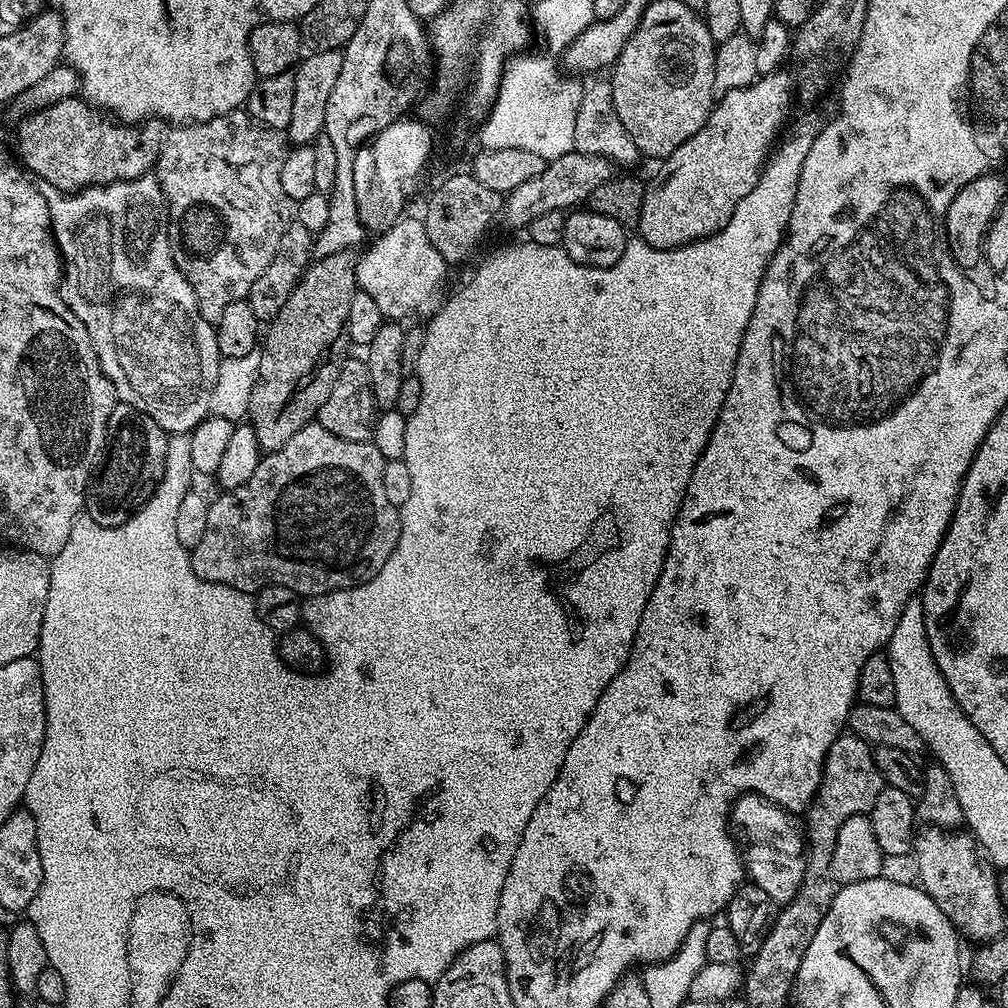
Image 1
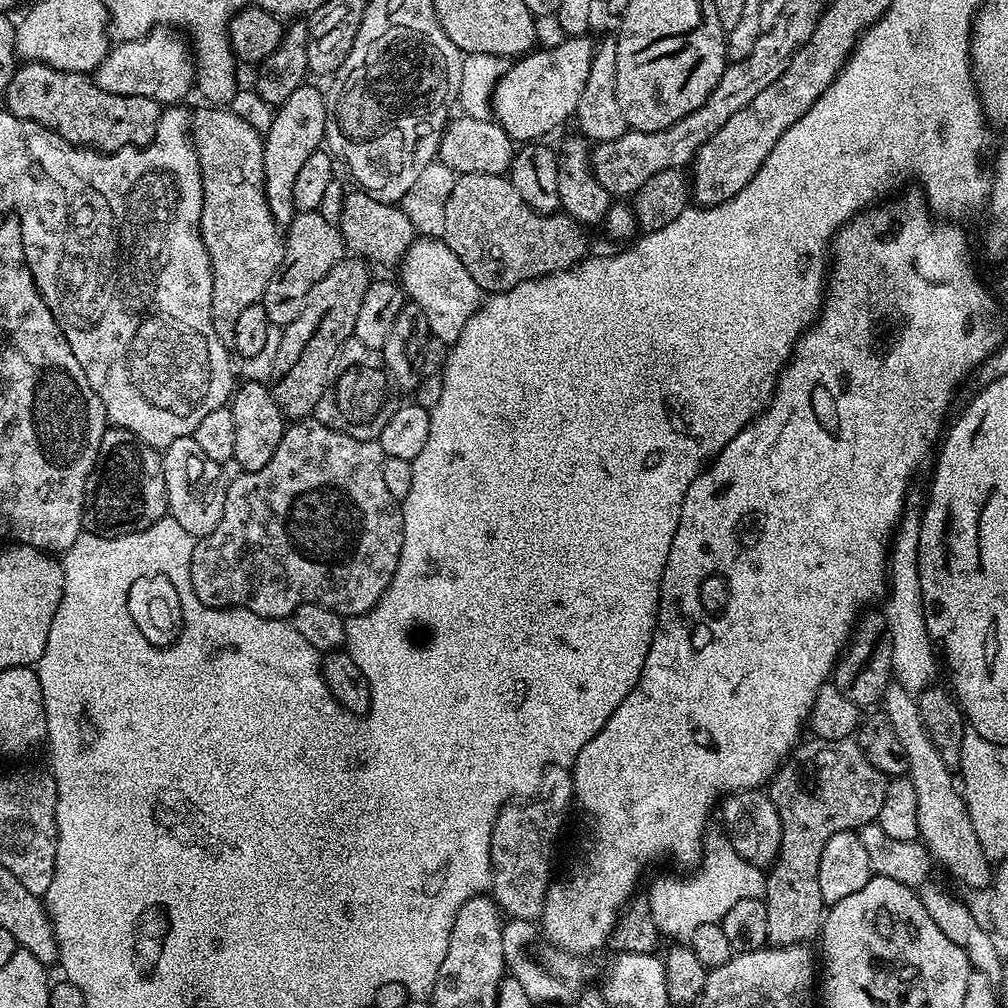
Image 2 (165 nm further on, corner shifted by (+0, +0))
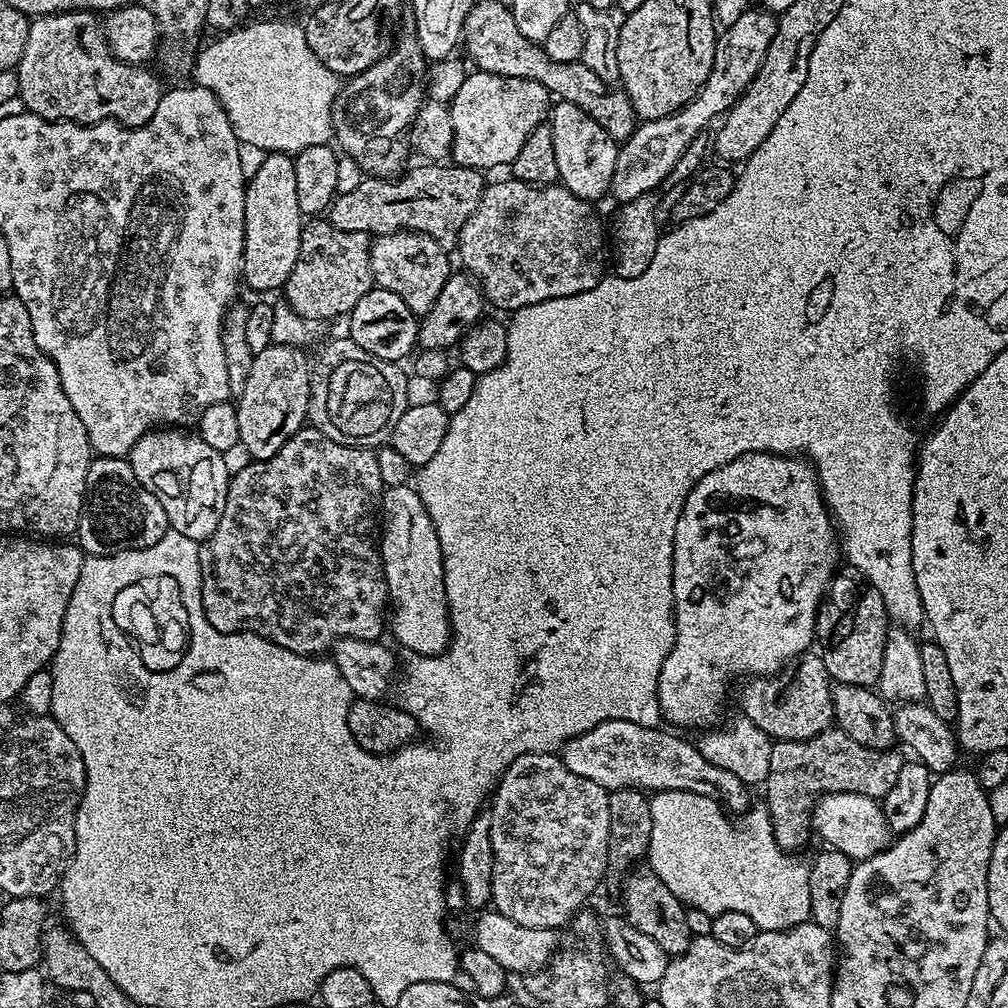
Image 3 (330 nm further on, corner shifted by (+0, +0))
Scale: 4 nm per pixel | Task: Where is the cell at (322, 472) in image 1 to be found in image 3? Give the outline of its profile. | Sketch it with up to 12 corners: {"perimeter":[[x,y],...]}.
{"perimeter":[[305,426],[229,479],[210,626],[386,632],[372,448]]}

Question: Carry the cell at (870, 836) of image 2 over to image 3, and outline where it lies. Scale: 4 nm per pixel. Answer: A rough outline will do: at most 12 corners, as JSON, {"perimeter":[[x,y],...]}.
{"perimeter":[[828,792],[810,824],[853,862],[894,839],[880,800]]}

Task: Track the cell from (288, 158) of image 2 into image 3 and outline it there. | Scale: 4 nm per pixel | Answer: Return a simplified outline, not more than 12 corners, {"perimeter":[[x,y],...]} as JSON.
{"perimeter":[[267,153],[244,189],[242,280],[283,289],[298,262],[294,159]]}

